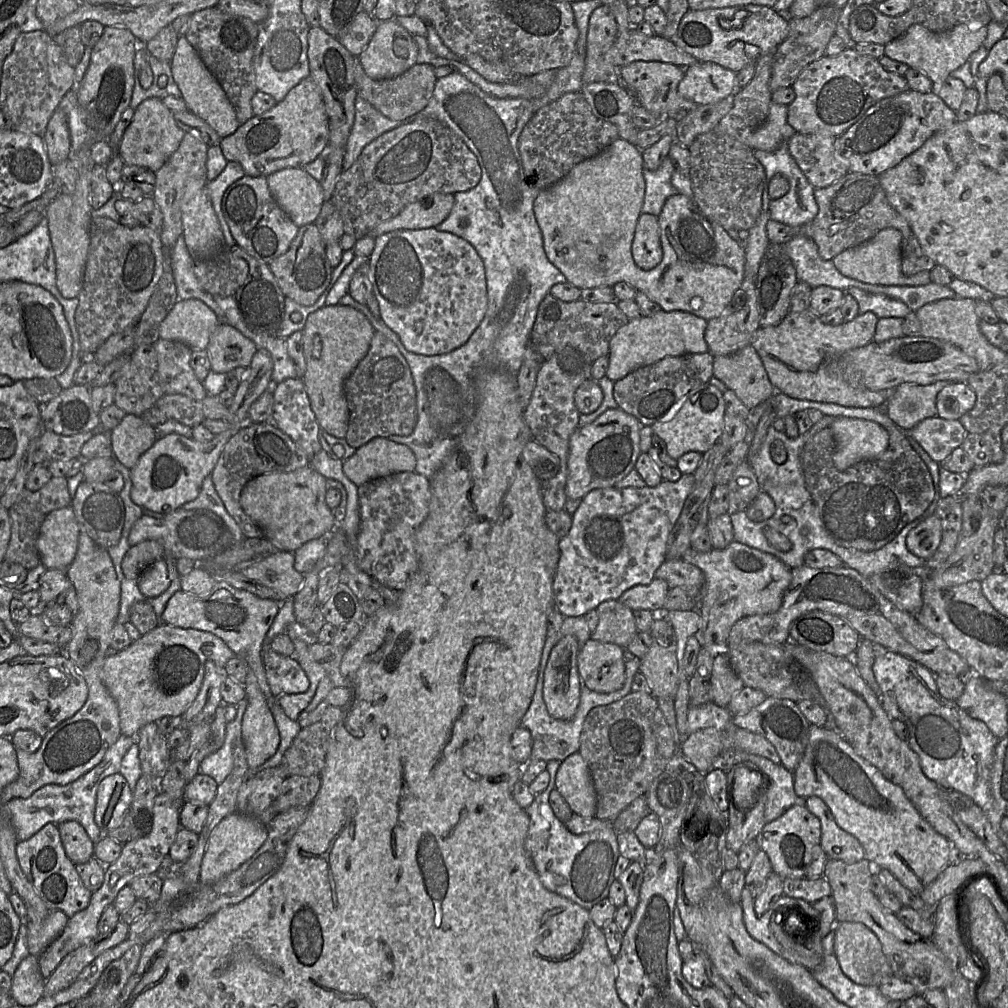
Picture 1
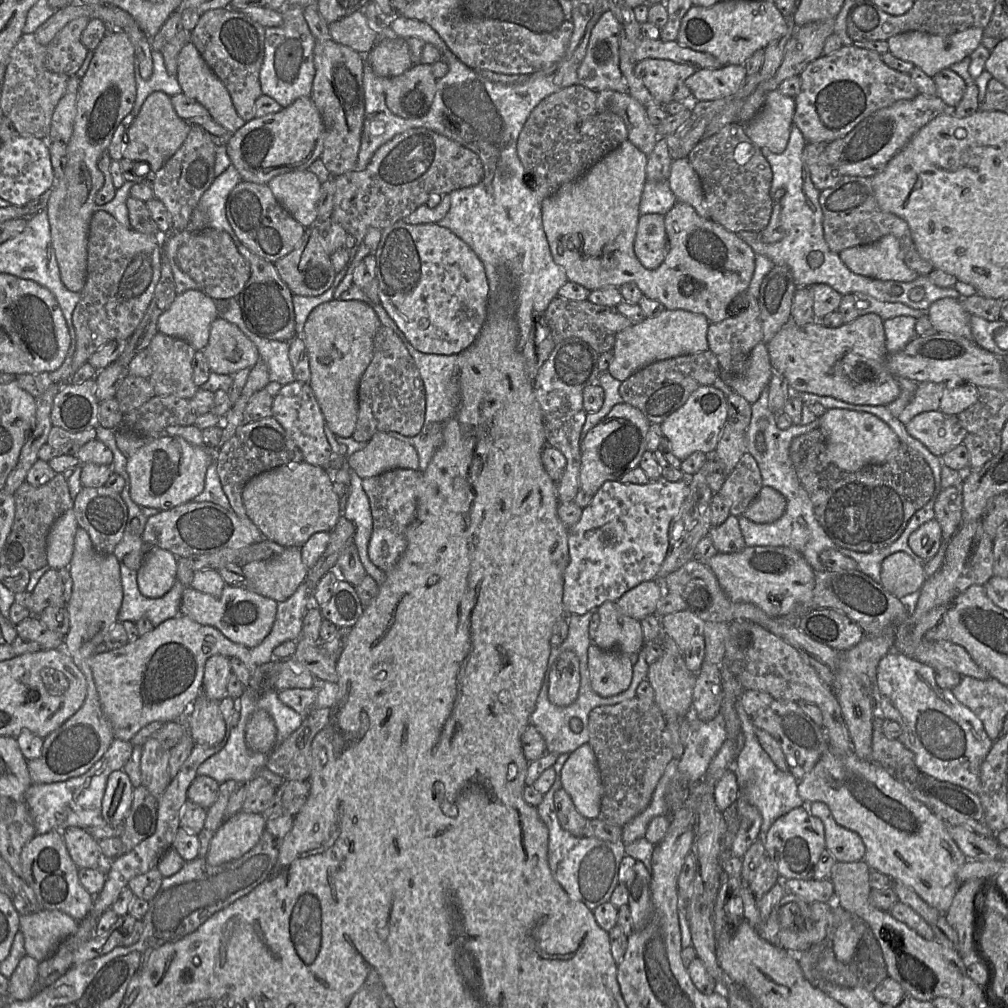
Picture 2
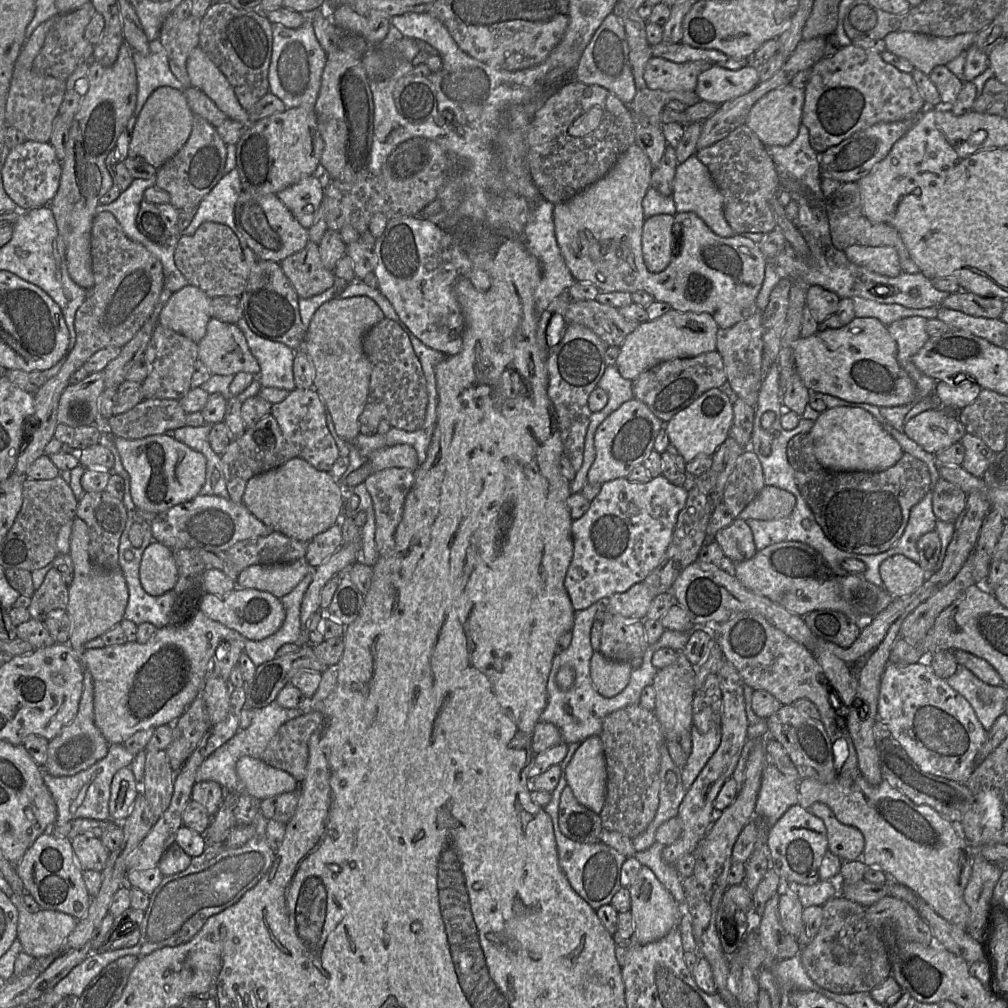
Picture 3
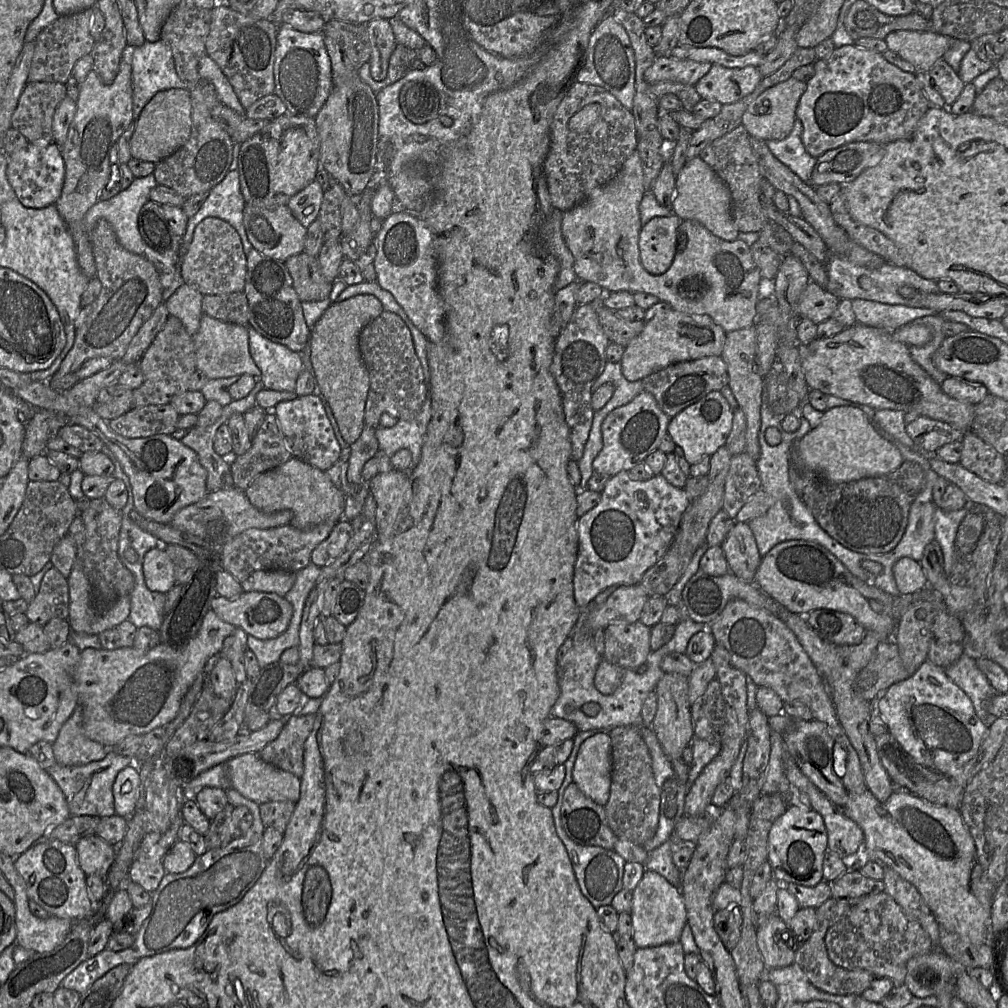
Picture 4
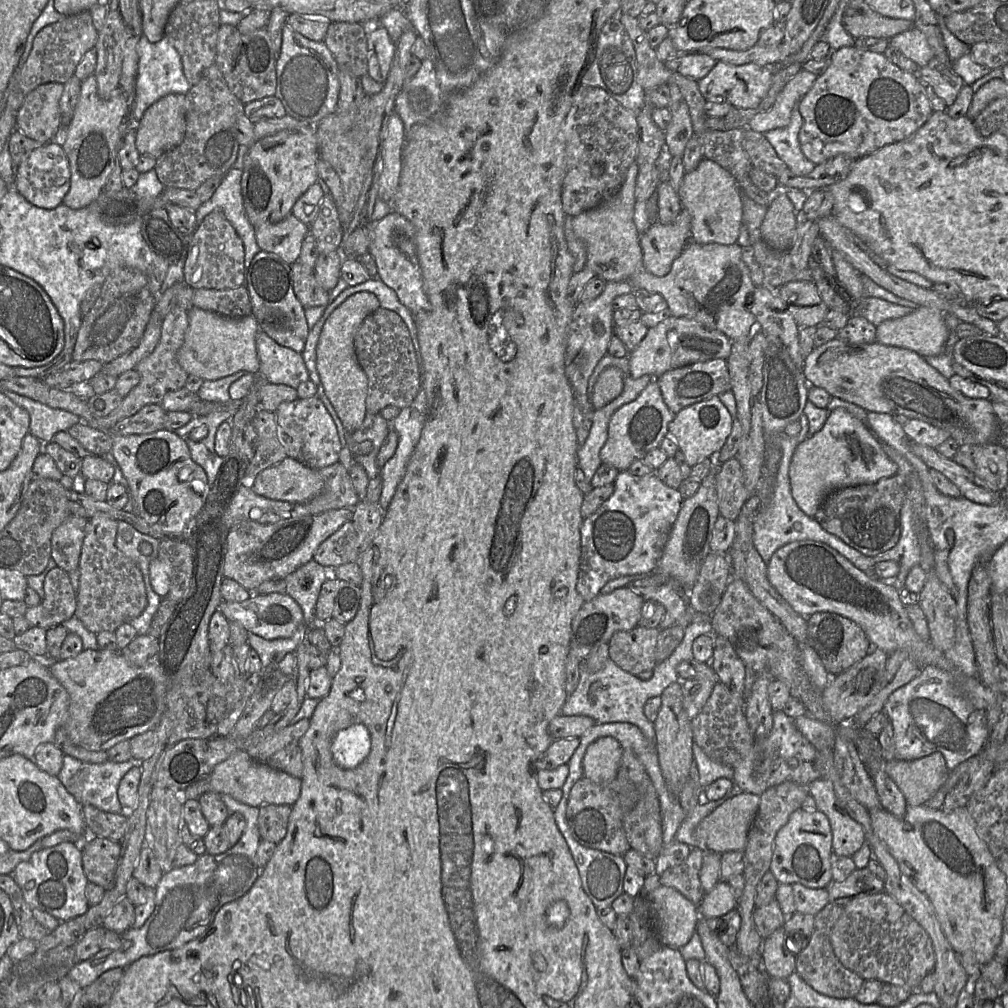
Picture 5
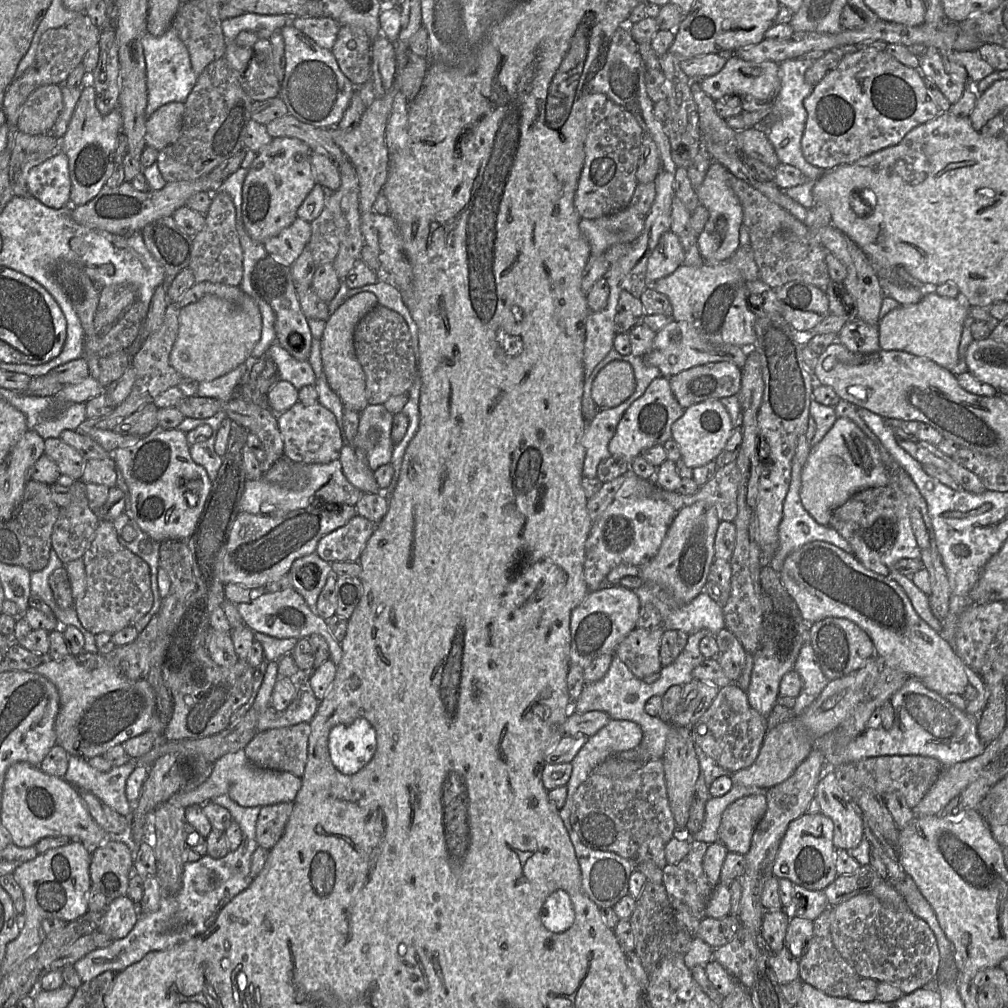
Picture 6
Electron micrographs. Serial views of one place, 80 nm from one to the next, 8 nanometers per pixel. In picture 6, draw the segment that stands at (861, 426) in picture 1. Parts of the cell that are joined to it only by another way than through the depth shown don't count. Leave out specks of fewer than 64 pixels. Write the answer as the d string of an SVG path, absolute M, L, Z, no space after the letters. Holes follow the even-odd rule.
M839 417L823 439L811 448L801 472L800 499L805 510L821 525L828 525L833 511L857 492L888 484L888 473L874 442L850 419Z

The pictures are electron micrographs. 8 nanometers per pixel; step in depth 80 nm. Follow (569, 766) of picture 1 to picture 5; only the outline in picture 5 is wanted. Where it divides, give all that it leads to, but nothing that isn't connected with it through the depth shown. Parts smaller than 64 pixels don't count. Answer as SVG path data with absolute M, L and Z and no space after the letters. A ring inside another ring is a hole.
M601 737L592 742L583 757L583 777L606 785L617 775L623 748L613 737Z

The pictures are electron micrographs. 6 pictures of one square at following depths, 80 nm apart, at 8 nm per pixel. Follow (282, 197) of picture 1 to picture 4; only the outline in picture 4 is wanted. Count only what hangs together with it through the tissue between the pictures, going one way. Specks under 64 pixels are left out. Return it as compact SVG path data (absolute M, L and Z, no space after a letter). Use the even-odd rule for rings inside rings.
M317 180L290 198L288 208L294 217L305 227L318 218L324 191Z

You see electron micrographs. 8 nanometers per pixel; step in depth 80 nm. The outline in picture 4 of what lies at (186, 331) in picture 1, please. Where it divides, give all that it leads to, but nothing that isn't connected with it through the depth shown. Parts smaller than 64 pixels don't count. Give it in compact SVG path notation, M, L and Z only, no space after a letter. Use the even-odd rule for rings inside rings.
M184 283L164 303L171 316L179 318L190 336L194 336L200 326L203 295Z

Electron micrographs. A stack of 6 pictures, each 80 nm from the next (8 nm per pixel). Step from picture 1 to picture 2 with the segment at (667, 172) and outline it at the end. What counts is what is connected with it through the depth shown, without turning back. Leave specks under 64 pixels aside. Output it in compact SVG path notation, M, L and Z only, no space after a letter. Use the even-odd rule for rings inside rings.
M646 180L640 201L640 215L667 214L677 202L668 180L655 182Z

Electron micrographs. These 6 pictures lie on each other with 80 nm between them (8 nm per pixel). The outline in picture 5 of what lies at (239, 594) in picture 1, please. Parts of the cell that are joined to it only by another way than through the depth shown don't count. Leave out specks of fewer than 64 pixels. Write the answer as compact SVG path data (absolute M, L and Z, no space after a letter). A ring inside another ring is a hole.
M269 593L252 595L243 602L222 601L218 607L228 621L239 622L248 632L264 639L290 637L304 622L300 605L286 593Z

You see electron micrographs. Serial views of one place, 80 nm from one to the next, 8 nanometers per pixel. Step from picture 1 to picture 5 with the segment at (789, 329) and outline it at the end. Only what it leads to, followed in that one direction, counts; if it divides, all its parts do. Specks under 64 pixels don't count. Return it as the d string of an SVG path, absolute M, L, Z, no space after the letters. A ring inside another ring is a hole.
M837 337L815 347L803 363L802 371L811 386L822 388L832 397L853 403L867 412L924 421L947 431L960 446L995 442L998 422L993 401L964 396L923 357L909 349L877 341L854 346Z

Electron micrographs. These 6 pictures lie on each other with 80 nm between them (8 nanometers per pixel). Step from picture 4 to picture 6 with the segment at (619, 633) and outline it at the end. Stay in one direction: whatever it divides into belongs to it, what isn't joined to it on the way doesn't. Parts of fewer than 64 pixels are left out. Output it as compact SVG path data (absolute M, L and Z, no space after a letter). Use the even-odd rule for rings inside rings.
M636 627L617 646L617 656L633 673L643 680L661 670L660 641L665 629L647 630Z

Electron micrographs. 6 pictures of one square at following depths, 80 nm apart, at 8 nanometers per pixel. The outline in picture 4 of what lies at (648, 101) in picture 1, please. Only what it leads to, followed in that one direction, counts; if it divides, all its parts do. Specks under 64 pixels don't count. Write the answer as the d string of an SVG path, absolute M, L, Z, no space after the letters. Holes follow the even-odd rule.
M658 56L653 65L645 71L645 80L648 83L670 81L695 86L711 67L709 62Z

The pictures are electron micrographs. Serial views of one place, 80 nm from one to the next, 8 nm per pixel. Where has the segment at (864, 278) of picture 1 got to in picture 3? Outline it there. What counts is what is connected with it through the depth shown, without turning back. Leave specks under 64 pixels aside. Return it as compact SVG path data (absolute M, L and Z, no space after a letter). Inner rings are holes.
M853 245L844 253L850 262L888 277L897 277L902 272L898 253L891 246Z

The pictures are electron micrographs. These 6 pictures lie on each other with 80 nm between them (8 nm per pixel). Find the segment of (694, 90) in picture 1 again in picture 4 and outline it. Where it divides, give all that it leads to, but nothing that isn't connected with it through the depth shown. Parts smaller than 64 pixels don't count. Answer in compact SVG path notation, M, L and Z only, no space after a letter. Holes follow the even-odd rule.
M712 64L711 69L695 85L701 99L716 101L724 104L735 103L752 93L763 79L758 67L728 68L719 64Z

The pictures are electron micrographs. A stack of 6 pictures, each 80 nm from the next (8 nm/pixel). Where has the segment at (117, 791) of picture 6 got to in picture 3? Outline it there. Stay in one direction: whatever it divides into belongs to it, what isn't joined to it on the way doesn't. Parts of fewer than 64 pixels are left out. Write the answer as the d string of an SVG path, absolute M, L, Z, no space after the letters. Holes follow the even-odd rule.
M109 744L108 753L103 759L75 775L52 776L43 771L43 781L57 807L55 825L63 825L78 818L109 820L109 799L113 776L121 768L130 767L134 757L135 755L128 752L123 744Z

